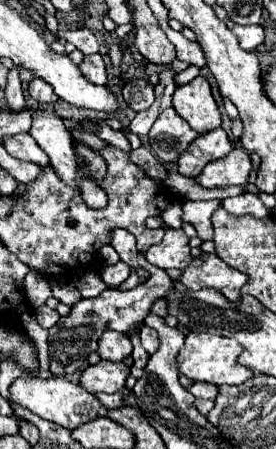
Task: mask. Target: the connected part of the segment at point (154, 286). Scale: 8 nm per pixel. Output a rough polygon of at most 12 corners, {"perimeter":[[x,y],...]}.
{"perimeter":[[163,269],[131,291],[81,299],[49,329],[49,371],[83,369],[107,329],[125,333],[175,287]]}

